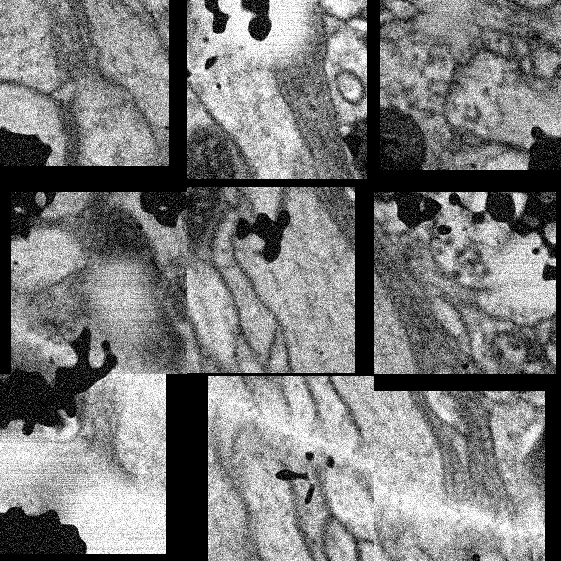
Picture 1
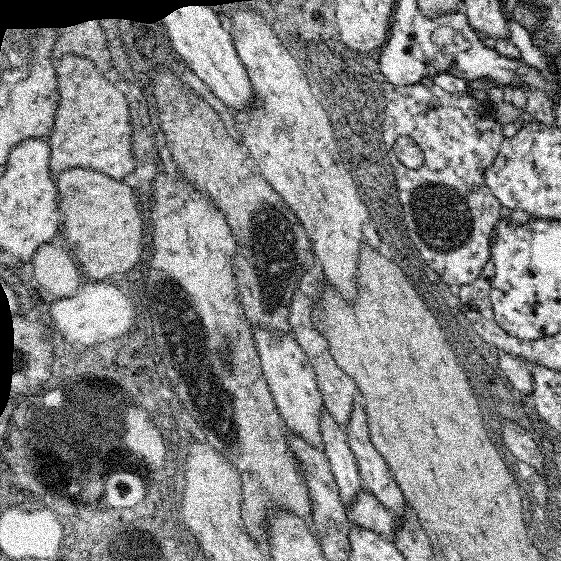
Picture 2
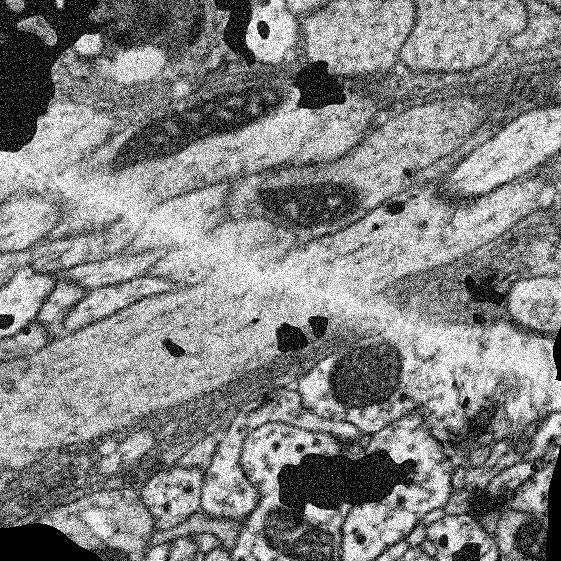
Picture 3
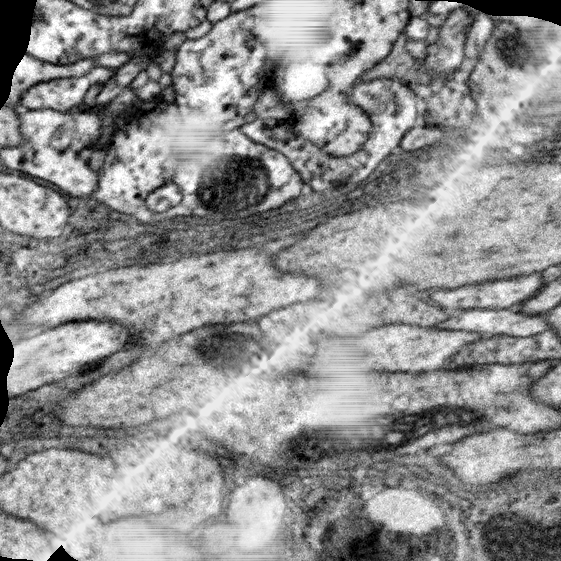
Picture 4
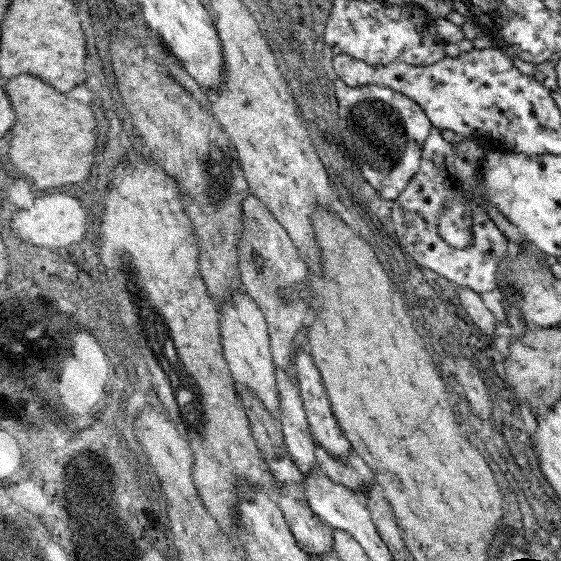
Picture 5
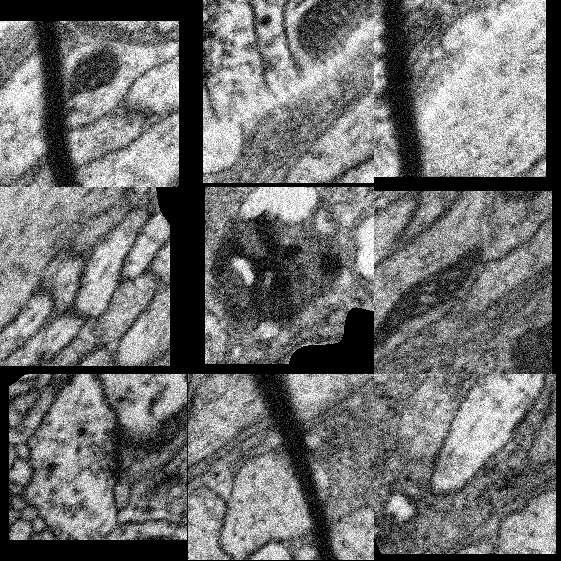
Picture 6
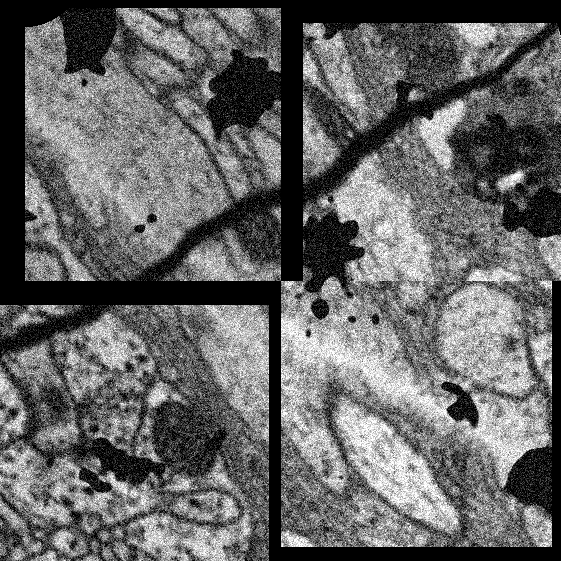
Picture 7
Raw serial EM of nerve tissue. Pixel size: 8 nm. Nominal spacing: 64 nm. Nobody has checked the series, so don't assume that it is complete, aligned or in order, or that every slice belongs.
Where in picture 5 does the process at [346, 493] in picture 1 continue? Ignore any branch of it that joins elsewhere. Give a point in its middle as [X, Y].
[342, 510]

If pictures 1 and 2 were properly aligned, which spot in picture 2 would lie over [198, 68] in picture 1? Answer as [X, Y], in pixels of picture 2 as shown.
[257, 138]

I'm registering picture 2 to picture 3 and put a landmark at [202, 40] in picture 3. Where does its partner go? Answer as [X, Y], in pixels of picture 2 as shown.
[117, 375]

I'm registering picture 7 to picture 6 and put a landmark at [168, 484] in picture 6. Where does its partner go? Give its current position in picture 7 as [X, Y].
[102, 404]

